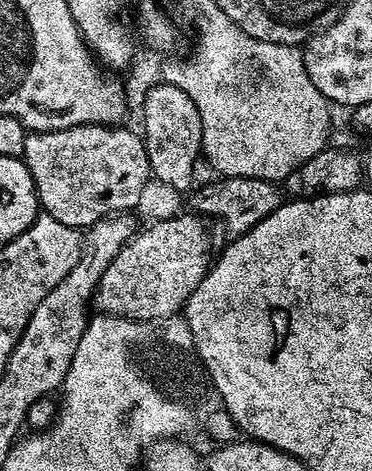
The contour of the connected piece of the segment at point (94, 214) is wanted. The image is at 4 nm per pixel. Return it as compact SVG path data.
M73 126L63 130L27 133L22 158L34 181L38 205L60 224L85 228L102 218L109 218L135 209L147 181L152 178L146 144L130 130L113 126Z

